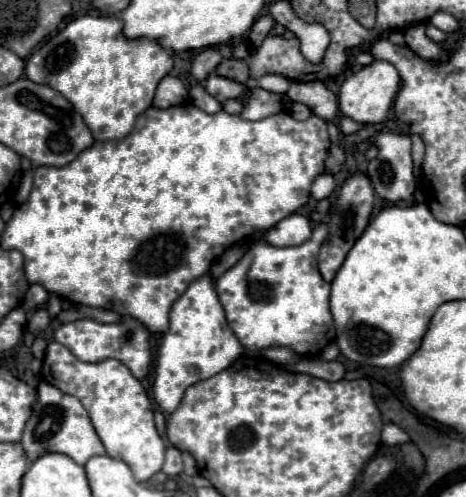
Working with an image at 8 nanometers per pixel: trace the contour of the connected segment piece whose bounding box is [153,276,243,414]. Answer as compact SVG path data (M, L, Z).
M199 278L171 308L169 330L163 336L157 356L157 376L153 384L155 402L161 406L163 412L175 412L175 408L181 404L183 392L191 384L223 372L241 356L241 352L243 348L239 340L227 326L223 306L213 288L213 278Z

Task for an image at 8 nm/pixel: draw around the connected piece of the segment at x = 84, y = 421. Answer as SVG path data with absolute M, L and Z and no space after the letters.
M41 382L37 386L37 400L33 404L33 414L25 426L21 446L29 460L35 460L35 456L43 456L43 452L59 452L65 456L71 456L79 466L83 466L91 456L105 454L105 448L95 434L95 428L87 416L87 410L81 406L81 402L59 388Z

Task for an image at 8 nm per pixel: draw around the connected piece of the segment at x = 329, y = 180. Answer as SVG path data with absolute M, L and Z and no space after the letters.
M319 174L319 176L315 178L315 184L311 186L311 196L313 196L315 200L323 200L323 198L327 198L333 190L335 190L335 180L333 180L333 176L331 176L331 174Z

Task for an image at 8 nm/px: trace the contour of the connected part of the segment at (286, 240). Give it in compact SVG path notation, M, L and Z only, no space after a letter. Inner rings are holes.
M291 214L283 218L275 228L261 234L261 240L267 240L275 246L299 246L311 238L311 224L301 214Z

